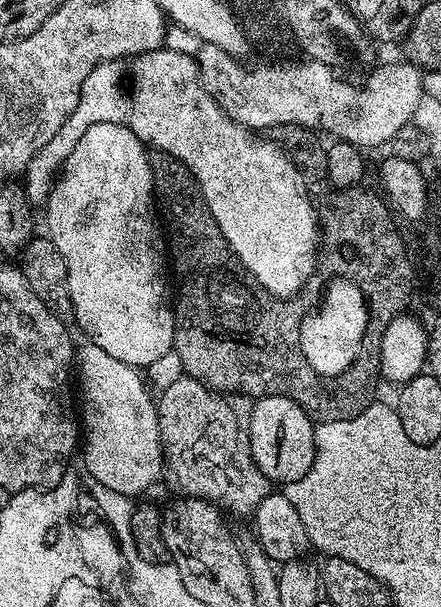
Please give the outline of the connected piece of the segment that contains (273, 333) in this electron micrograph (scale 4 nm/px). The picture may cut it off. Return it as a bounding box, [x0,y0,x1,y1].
[148,162,409,461]

